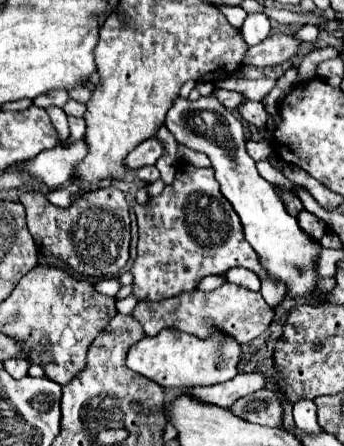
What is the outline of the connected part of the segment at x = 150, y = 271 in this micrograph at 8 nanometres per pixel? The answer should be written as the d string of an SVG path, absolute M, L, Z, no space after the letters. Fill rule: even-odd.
M182 163L176 169L176 177L158 197L152 197L148 205L136 205L136 217L140 227L140 241L138 241L138 257L132 265L134 273L134 295L140 301L162 301L184 291L196 289L196 283L206 275L220 275L232 267L246 267L260 277L262 283L262 297L264 301L276 309L286 297L286 285L278 283L278 279L270 279L262 265L258 263L258 255L254 255L250 243L246 243L242 235L242 223L236 211L230 207L228 199L220 193L218 181L214 177L214 169L200 169L190 163Z

